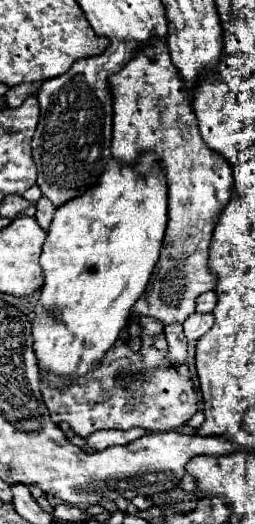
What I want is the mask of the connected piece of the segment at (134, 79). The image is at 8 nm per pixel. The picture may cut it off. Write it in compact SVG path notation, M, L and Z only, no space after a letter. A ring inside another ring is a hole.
M151 38L143 42L137 54L123 66L123 70L109 78L109 86L113 94L113 144L111 144L113 158L123 162L133 162L143 152L155 152L163 162L163 170L169 182L169 224L167 224L165 244L161 248L159 262L153 270L153 276L151 276L153 280L149 282L147 290L137 300L137 304L133 306L133 312L139 316L157 318L165 326L173 322L185 322L185 318L195 312L197 296L213 290L217 284L215 276L209 272L207 258L209 258L209 242L211 242L213 226L217 224L217 218L231 196L231 186L233 186L231 166L221 154L213 152L203 142L197 116L193 112L193 104L187 98L183 80L171 62L165 40Z

